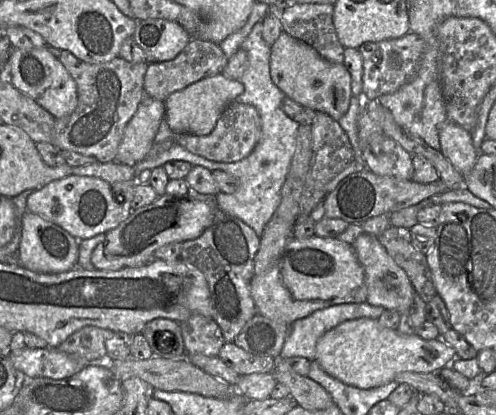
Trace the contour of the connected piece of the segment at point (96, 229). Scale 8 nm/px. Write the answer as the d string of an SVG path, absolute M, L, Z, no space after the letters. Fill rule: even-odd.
M69 175L33 191L27 197L26 207L27 211L53 222L81 241L107 233L128 218L136 184L137 177L108 183L97 177Z

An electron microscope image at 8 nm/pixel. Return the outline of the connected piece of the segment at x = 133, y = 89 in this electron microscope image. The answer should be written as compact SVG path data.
M62 50L58 59L76 82L78 104L70 115L55 119L53 144L61 150L92 156L99 163L107 163L115 160L125 127L136 113L141 101L146 97L144 76L149 63L131 63L120 56L108 62L88 63L78 59L67 50Z

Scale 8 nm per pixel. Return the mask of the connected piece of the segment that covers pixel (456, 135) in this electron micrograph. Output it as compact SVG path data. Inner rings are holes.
M446 120L441 127L439 139L440 151L463 176L466 176L480 155L474 147L471 132Z

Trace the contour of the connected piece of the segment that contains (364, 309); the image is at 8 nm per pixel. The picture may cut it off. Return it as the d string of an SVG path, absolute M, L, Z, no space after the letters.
M366 301L317 310L291 325L278 358L304 357L315 361L317 342L326 332L345 321L358 318L378 319L384 311L383 307L372 306Z

